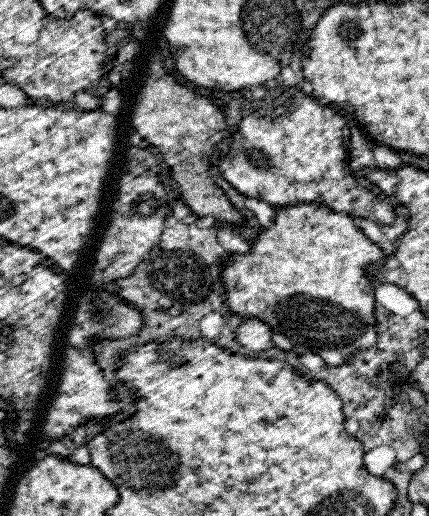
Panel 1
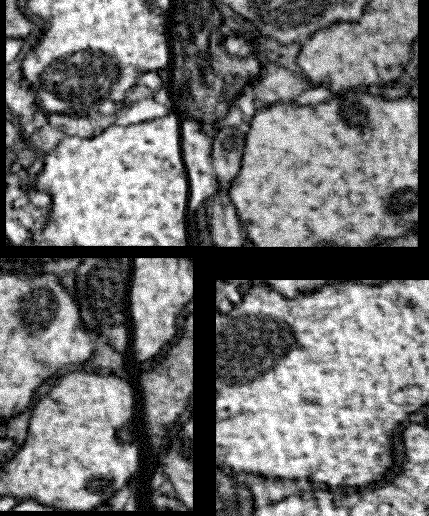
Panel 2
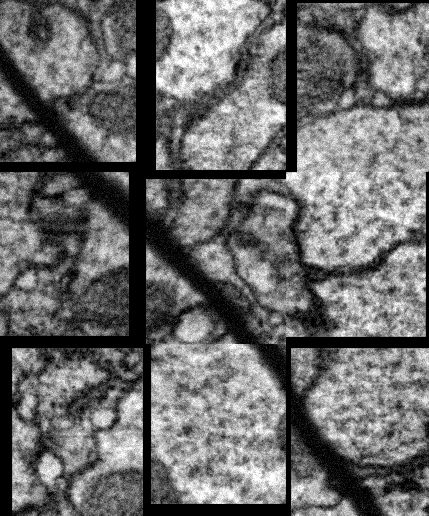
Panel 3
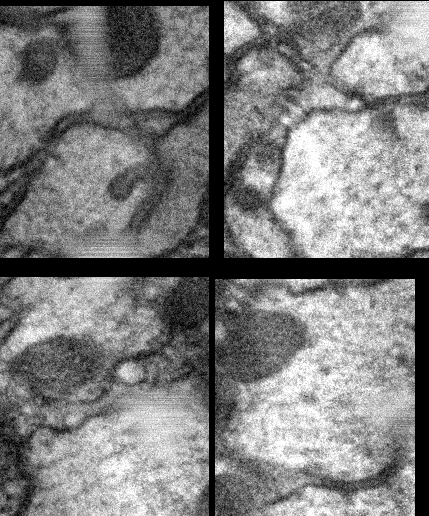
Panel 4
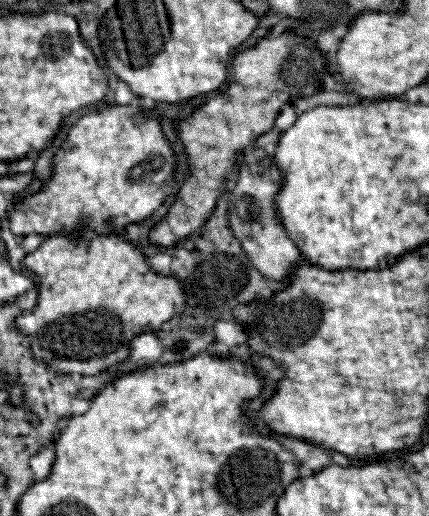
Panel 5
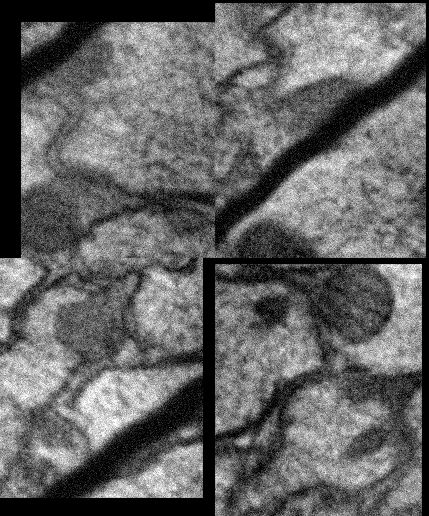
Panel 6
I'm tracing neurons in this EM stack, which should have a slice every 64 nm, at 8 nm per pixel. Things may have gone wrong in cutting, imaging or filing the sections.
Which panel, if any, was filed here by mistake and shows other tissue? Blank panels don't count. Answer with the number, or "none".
none

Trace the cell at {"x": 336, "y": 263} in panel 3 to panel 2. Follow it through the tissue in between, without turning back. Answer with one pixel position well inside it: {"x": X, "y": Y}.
{"x": 358, "y": 170}

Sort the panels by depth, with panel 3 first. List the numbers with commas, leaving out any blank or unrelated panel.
3, 1, 6, 5, 4, 2

